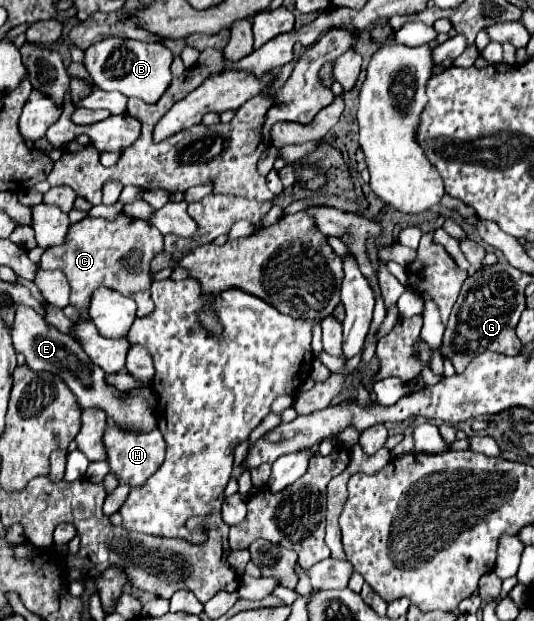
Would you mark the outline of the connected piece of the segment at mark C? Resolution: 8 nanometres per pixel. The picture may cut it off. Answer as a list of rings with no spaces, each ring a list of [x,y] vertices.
[[[121,216],[115,222],[105,218],[83,218],[73,224],[69,230],[69,242],[65,246],[47,248],[41,258],[43,270],[61,270],[67,274],[71,284],[71,306],[85,310],[89,298],[97,286],[107,286],[117,290],[137,302],[137,316],[145,318],[155,310],[151,300],[151,276],[149,262],[155,254],[161,252],[163,236],[159,230],[153,230],[145,220],[135,220]]]

